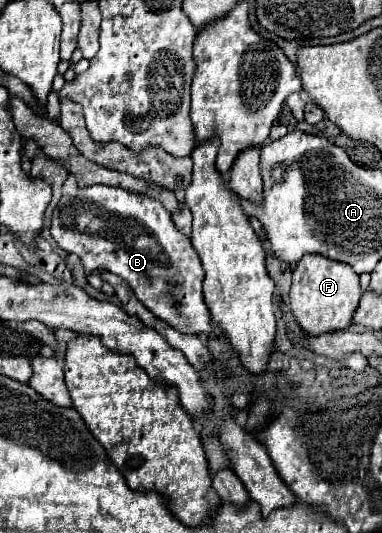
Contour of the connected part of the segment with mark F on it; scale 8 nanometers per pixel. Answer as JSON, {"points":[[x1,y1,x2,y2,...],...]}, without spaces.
{"points":[[307,254,293,272,293,286,289,296,295,322,303,328,303,332,307,332,307,336,337,332,349,328,353,314,359,306,359,276,353,272,349,264,335,262,319,254]]}

